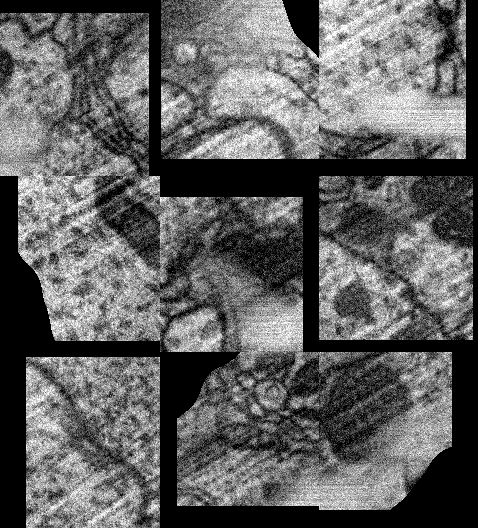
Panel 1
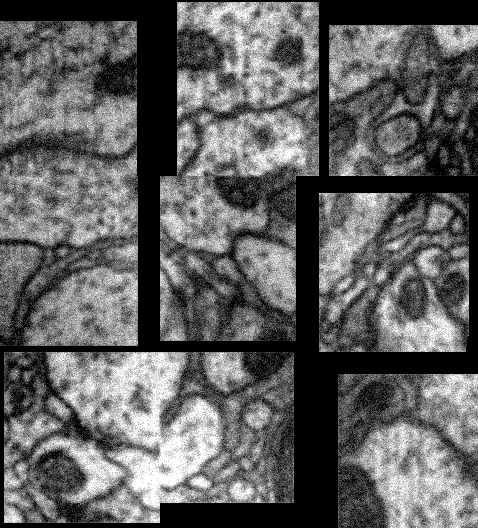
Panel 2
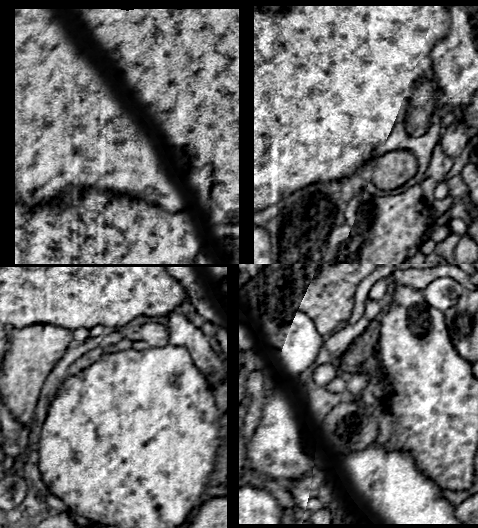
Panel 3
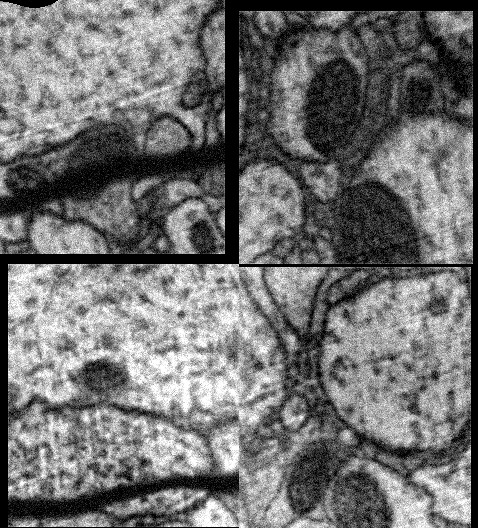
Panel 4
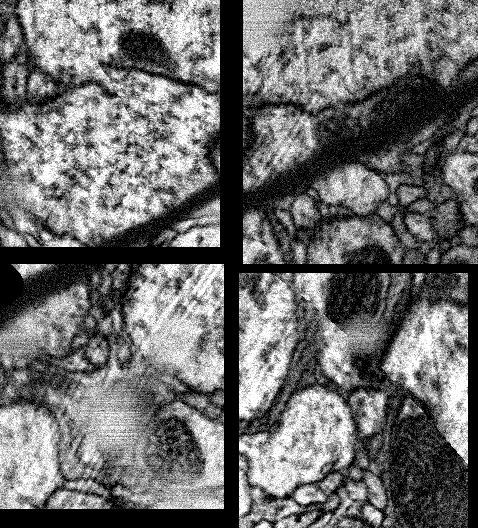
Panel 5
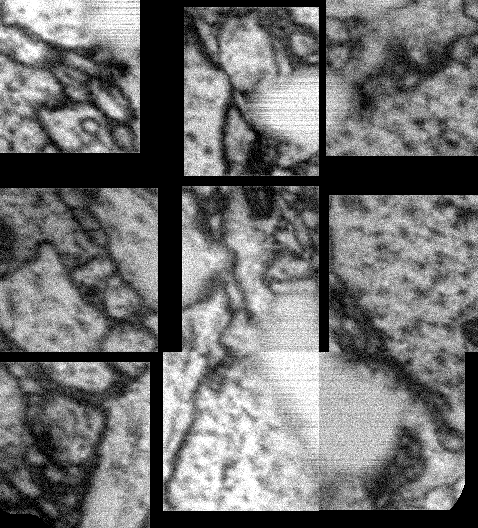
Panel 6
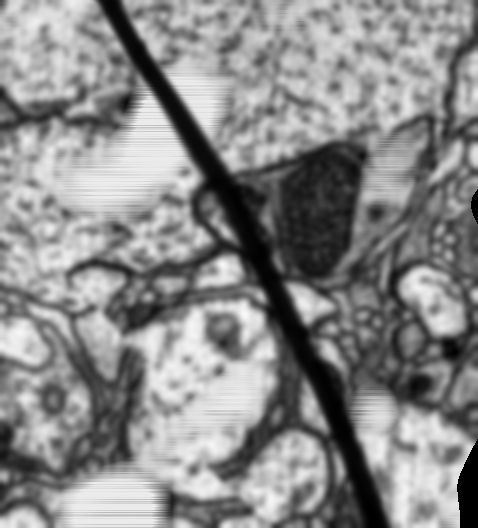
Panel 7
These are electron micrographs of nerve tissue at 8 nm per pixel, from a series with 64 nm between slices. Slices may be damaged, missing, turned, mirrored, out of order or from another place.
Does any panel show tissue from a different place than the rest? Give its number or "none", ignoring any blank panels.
6

